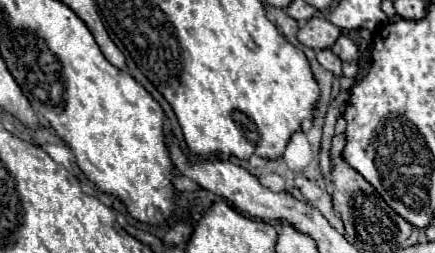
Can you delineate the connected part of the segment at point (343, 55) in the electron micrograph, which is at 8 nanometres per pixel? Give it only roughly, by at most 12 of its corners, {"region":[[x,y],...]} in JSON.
{"region":[[347,36],[331,46],[343,62],[359,58],[357,46]]}

